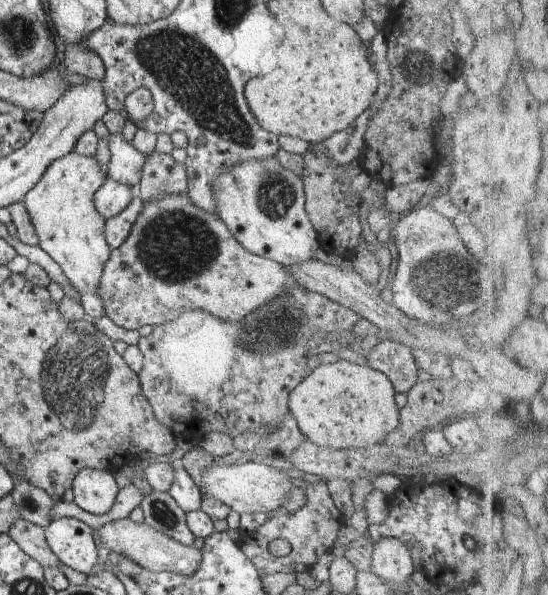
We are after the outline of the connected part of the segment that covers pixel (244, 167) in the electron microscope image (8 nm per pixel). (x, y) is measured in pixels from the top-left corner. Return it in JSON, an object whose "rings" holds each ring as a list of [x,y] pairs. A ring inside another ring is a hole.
{"rings":[[[276,156],[270,159],[242,161],[226,169],[225,173],[213,182],[213,191],[215,192],[216,216],[224,221],[232,236],[252,254],[270,257],[289,268],[296,262],[313,257],[314,251],[321,247],[319,235],[305,209],[303,180],[294,171],[284,168]]]}

